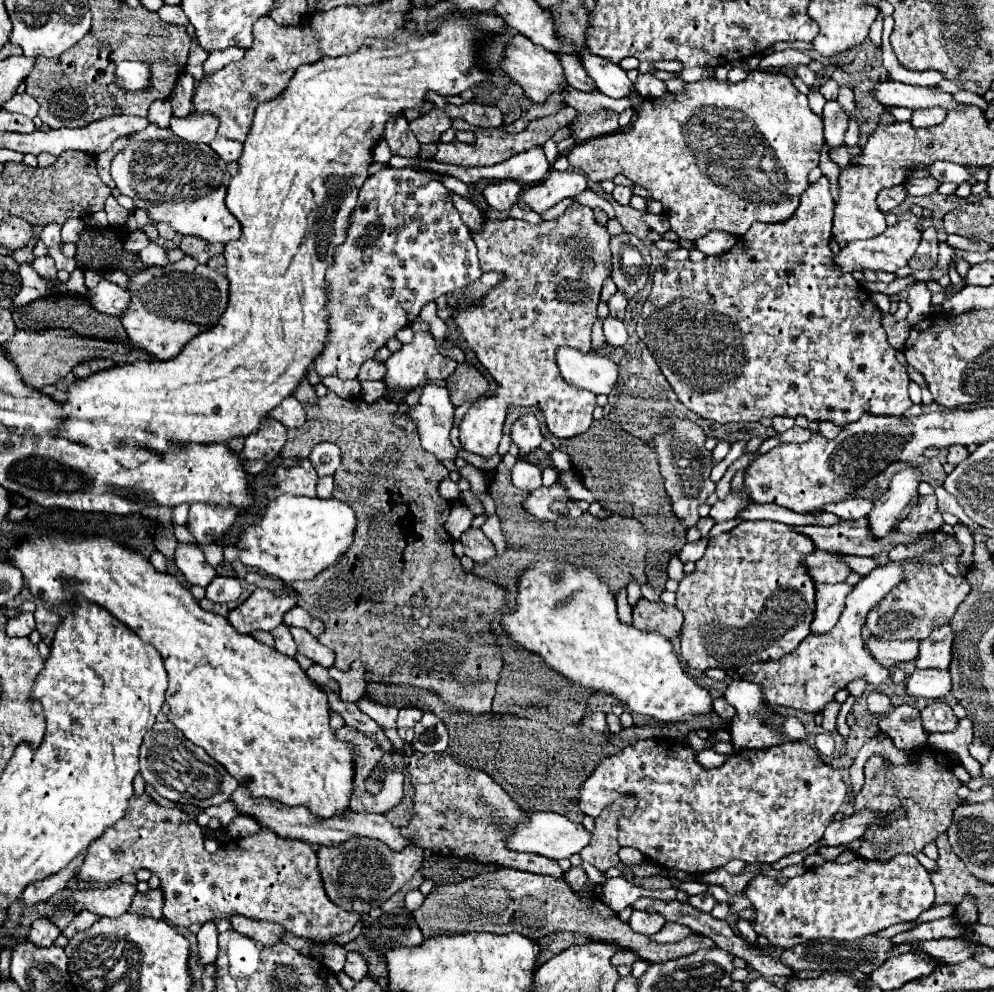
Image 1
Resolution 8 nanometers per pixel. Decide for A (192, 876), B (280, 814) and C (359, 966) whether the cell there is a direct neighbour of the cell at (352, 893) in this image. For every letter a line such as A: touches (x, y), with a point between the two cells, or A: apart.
A: touches (327, 894)
B: touches (367, 837)
C: apart

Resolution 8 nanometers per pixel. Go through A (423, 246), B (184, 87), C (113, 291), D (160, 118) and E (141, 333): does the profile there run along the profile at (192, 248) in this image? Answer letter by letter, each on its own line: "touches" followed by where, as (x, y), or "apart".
A: apart
B: apart
C: apart
D: apart
E: touches (196, 259)

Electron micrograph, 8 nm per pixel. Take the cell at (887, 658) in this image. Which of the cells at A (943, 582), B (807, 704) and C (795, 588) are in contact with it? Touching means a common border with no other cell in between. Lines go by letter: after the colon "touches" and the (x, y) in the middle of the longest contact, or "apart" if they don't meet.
A: touches (895, 640)
B: touches (879, 662)
C: apart

